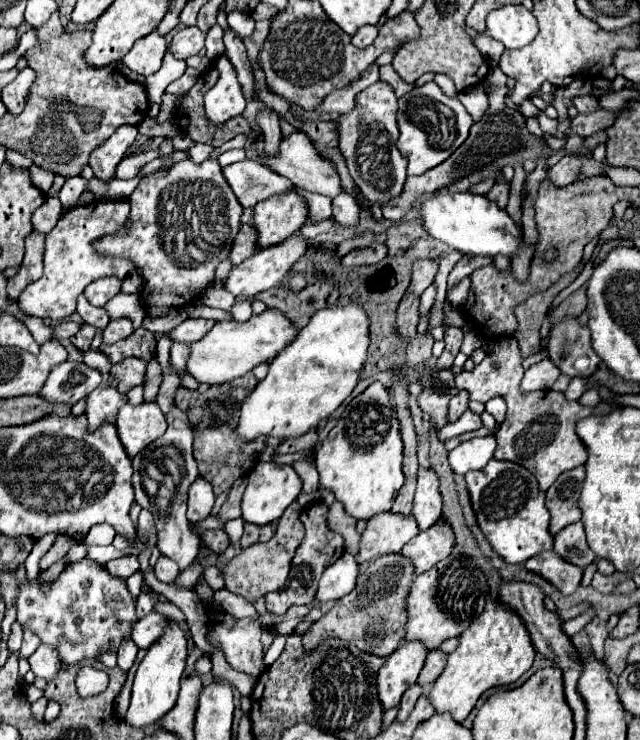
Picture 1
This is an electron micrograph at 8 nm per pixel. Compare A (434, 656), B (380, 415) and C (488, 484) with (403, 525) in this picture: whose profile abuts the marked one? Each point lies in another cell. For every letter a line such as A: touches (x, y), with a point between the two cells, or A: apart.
A: apart
B: touches (379, 513)
C: apart

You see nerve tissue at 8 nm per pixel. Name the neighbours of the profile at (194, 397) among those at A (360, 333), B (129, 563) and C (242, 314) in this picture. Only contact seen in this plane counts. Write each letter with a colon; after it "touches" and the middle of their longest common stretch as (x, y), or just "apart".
A: touches (239, 417)
B: apart
C: apart

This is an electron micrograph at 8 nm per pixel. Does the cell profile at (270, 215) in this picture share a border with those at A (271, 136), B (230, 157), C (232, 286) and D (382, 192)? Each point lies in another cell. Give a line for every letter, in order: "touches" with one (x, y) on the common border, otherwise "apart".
A: apart
B: apart
C: touches (280, 242)
D: apart

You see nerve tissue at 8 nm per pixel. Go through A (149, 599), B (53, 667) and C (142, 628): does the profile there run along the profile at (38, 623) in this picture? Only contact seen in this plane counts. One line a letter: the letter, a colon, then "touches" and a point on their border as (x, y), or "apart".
A: touches (135, 609)
B: touches (55, 650)
C: touches (131, 629)

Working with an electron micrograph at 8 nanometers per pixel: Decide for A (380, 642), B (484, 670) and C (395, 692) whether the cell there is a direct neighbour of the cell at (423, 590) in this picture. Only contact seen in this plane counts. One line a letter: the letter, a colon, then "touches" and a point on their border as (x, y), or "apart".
A: touches (405, 609)
B: touches (475, 618)
C: touches (419, 642)

